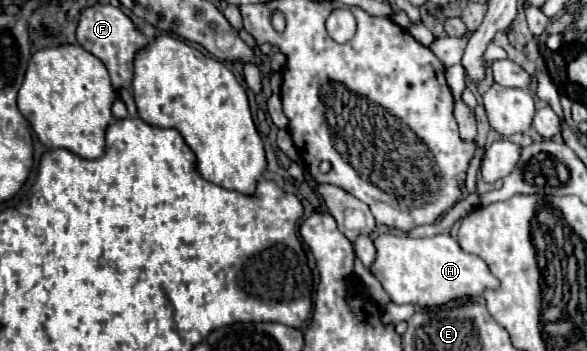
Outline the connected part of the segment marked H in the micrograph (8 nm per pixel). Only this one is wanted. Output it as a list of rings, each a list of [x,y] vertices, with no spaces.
[[[381,234],[373,240],[377,250],[371,264],[371,274],[381,282],[391,302],[415,306],[441,306],[451,298],[481,296],[487,288],[497,288],[499,280],[489,272],[489,266],[473,254],[467,254],[451,234],[431,238],[411,238],[407,234]]]

